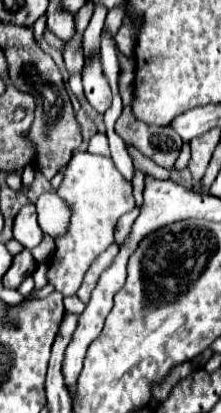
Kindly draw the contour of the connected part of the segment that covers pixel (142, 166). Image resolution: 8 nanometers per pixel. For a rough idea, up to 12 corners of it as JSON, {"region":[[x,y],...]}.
{"region":[[125,145],[135,169],[151,177],[167,179],[167,171],[141,155],[131,145]]}

